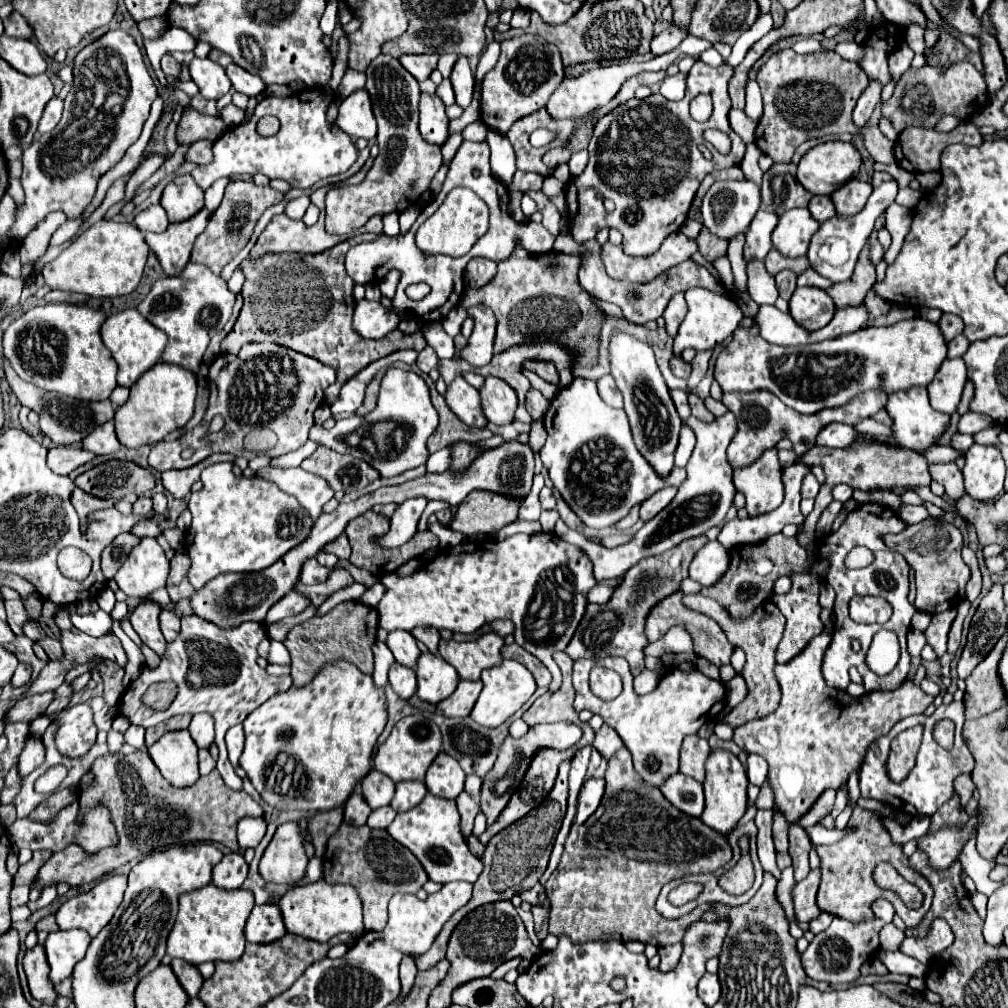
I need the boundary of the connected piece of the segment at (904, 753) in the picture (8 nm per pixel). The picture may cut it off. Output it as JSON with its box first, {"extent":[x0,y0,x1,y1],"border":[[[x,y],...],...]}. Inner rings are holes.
{"extent":[887,726,921,782],"border":[[[921,726],[911,728],[901,732],[893,742],[891,742],[891,754],[887,760],[887,770],[891,780],[901,782],[909,770],[915,764],[915,754],[921,744]]]}

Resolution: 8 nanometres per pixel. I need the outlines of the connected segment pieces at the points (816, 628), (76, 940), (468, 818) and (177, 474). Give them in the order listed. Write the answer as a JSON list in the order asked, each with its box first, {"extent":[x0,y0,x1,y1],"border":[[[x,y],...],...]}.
[{"extent":[775,572,823,662],"border":[[[793,572],[791,574],[791,590],[787,594],[775,596],[779,602],[779,608],[783,610],[783,616],[787,618],[787,626],[783,632],[783,640],[779,642],[777,648],[777,662],[789,662],[793,656],[797,656],[807,642],[823,632],[823,622],[821,622],[821,606],[819,606],[819,582],[809,574],[809,572]]]},{"extent":[45,930,91,984],"border":[[[59,930],[49,934],[45,942],[45,952],[51,966],[51,984],[59,984],[71,976],[73,966],[85,958],[89,942],[91,936],[87,936],[87,932],[83,930]]]},{"extent":[457,792,479,836],"border":[[[463,792],[459,798],[457,798],[457,808],[459,808],[459,814],[461,814],[461,832],[465,836],[471,836],[471,830],[473,830],[473,820],[475,816],[479,814],[479,802],[469,796],[467,792]]]},{"extent":[161,454,235,498],"border":[[[211,454],[211,458],[187,468],[187,470],[171,470],[171,472],[163,472],[161,480],[163,480],[163,488],[173,494],[175,498],[185,498],[191,492],[191,486],[199,480],[199,474],[203,468],[215,464],[215,462],[233,462],[235,456],[227,456],[227,454]]]}]

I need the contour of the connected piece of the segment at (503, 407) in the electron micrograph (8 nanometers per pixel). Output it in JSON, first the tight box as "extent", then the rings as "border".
{"extent":[481,378,517,424],"border":[[[487,378],[481,392],[481,406],[489,422],[493,424],[511,424],[517,410],[517,396],[515,392],[503,384],[499,378]]]}

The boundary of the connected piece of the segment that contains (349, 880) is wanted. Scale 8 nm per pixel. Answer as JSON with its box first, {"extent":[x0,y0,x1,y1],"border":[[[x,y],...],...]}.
{"extent":[323,824,427,930],"border":[[[341,824],[339,830],[329,838],[323,862],[323,878],[331,884],[339,882],[339,864],[341,864],[341,882],[355,886],[363,902],[365,930],[383,930],[387,924],[387,902],[397,892],[417,892],[427,880],[427,872],[415,854],[401,846],[389,836],[387,830],[369,830],[369,826],[351,826]]]}

